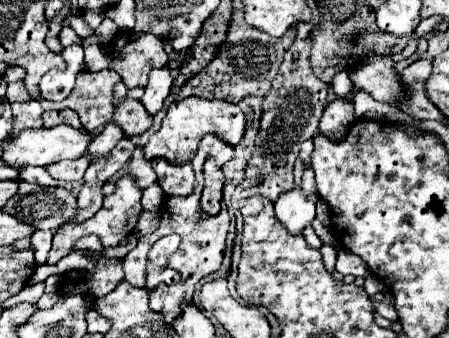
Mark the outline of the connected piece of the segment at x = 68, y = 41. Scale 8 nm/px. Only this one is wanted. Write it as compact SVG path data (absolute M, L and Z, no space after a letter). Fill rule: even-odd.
M64 26L62 32L60 32L60 42L66 48L66 46L72 46L72 44L82 44L82 38L70 26Z

